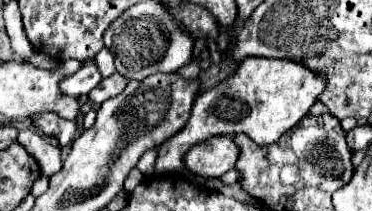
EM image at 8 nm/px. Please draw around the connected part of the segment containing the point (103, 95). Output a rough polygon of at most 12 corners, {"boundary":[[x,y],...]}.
{"boundary":[[119,73],[105,77],[87,97],[81,107],[85,116],[92,103],[103,103],[119,95],[127,79]]}

